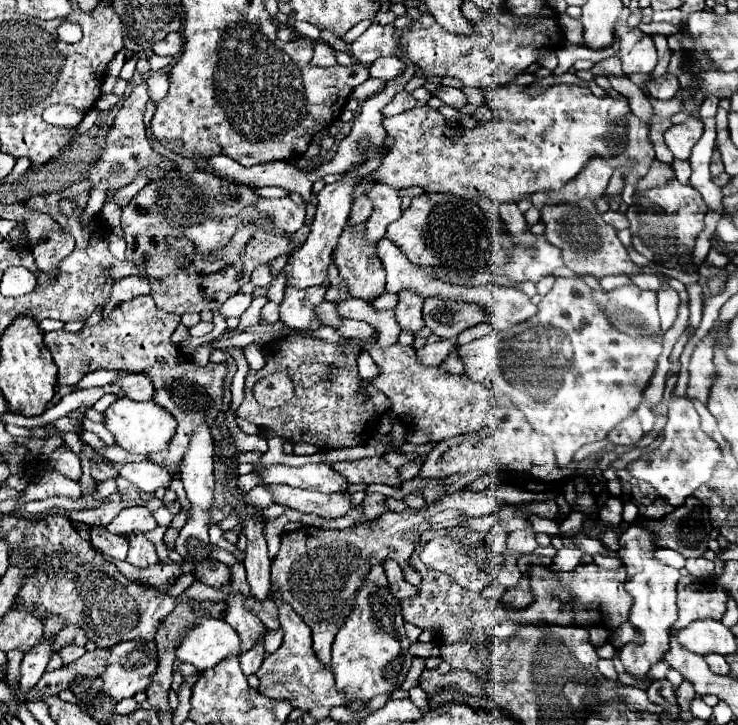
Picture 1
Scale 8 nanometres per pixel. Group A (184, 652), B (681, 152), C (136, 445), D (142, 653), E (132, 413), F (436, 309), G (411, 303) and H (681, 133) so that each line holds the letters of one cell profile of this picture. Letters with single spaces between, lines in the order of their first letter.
A
B H
C E
D
F
G

